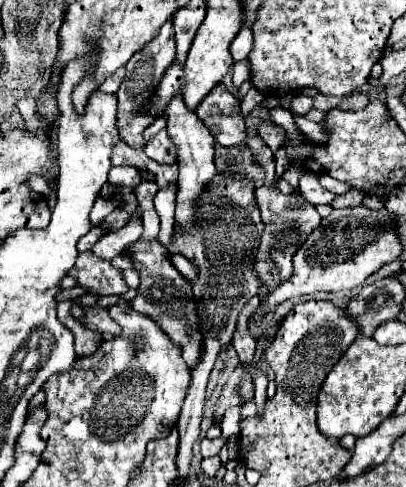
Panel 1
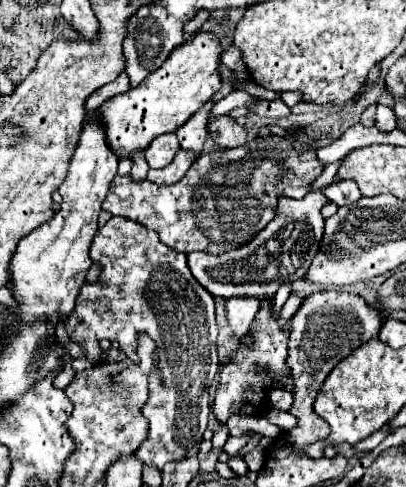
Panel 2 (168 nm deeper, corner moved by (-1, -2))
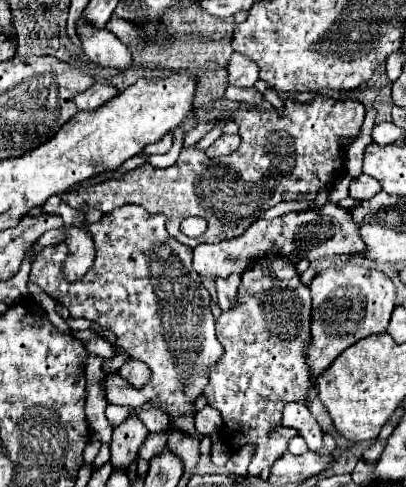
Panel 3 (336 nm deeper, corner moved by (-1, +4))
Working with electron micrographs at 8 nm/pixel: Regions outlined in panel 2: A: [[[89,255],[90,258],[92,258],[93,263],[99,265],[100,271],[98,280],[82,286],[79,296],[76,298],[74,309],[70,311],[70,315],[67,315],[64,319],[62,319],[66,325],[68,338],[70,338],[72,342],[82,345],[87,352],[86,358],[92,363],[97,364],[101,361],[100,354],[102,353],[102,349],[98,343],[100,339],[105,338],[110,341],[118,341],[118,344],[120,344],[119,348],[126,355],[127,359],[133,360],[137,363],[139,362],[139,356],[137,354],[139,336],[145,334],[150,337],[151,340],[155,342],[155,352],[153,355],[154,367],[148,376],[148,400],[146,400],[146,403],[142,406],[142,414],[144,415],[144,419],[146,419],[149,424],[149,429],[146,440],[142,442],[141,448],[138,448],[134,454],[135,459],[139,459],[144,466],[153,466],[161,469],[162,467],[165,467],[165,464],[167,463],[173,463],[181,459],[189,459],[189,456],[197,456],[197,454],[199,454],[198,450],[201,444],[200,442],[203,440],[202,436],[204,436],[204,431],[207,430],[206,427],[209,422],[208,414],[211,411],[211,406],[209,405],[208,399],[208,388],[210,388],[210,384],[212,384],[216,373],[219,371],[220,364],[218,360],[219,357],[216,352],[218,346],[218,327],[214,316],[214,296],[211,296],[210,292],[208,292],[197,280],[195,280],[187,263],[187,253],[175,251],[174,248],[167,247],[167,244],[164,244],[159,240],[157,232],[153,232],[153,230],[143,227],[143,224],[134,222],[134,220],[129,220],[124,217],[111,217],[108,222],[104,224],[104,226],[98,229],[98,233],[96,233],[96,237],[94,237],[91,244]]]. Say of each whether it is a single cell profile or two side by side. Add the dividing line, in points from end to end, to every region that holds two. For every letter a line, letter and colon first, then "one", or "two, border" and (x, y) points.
A: one

